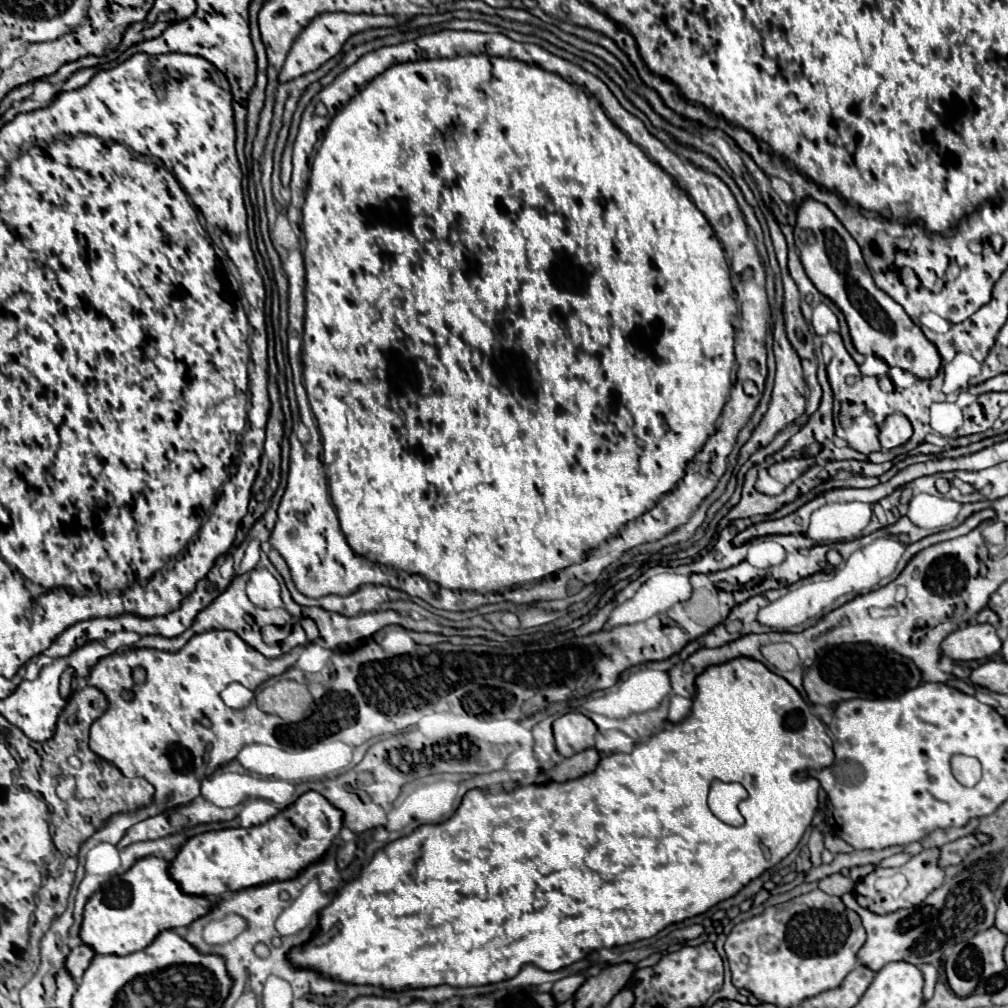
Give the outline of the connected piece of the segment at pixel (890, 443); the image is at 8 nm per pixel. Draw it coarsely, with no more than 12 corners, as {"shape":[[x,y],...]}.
{"shape":[[890,414],[880,426],[880,444],[890,450],[912,436],[904,414]]}

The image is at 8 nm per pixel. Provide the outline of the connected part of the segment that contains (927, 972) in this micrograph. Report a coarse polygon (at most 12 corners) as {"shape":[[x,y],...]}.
{"shape":[[922,964],[924,1002],[932,998],[938,972],[932,964]]}

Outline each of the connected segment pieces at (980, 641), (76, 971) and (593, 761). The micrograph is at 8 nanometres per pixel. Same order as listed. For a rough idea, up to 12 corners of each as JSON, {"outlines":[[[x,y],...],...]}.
{"outlines":[[[972,624],[940,642],[944,656],[966,662],[1000,652],[992,624]],[[84,944],[72,948],[64,962],[66,972],[80,980],[94,952]],[[588,748],[548,772],[550,780],[566,782],[592,772],[600,752]]]}

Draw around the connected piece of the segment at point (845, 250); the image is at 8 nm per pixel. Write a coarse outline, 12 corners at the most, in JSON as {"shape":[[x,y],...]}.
{"shape":[[826,204],[796,210],[812,284],[844,312],[860,354],[922,380],[938,348],[876,288]]}

